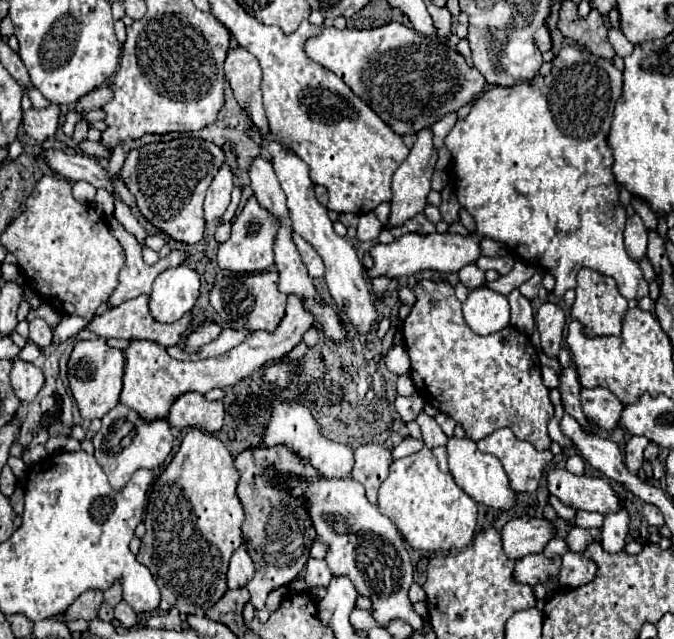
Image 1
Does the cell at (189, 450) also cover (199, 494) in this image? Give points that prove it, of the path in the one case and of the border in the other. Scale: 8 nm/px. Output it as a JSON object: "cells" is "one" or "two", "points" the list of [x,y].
{"cells":"one","points":[[195,471]]}

